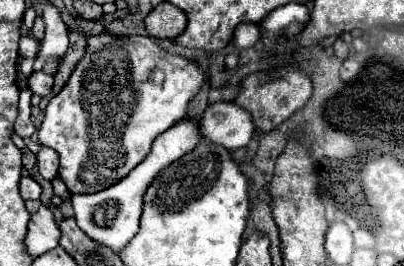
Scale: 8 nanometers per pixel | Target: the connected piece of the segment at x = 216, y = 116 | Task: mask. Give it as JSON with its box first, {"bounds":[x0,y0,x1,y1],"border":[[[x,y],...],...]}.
{"bounds":[202,102,254,150],"border":[[[216,102],[202,116],[202,134],[214,144],[238,150],[252,140],[254,122],[250,112],[238,108],[234,102]]]}

